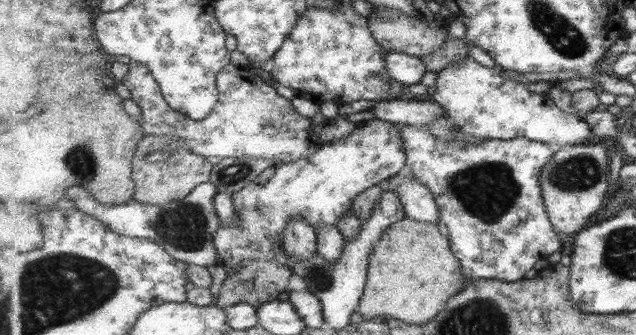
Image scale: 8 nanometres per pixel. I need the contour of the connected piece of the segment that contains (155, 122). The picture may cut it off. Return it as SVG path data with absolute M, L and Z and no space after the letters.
M131 60L124 80L120 82L131 93L131 99L141 109L141 128L146 136L169 136L200 156L227 158L265 158L276 165L288 164L312 156L325 142L315 129L309 117L302 116L293 108L291 100L277 94L277 90L263 82L251 82L240 75L239 67L228 64L217 74L219 98L211 114L203 120L177 112L165 100L158 81L151 69Z

